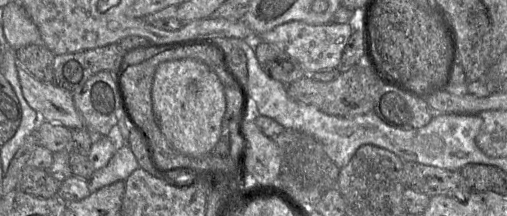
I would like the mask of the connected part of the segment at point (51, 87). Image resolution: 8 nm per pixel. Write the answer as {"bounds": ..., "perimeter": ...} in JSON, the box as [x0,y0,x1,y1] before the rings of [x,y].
{"bounds":[16,60,85,129],"perimeter":[[[17,60],[16,67],[22,93],[41,120],[61,124],[69,129],[85,128],[73,100],[73,93],[54,82],[43,82],[30,74]]]}

